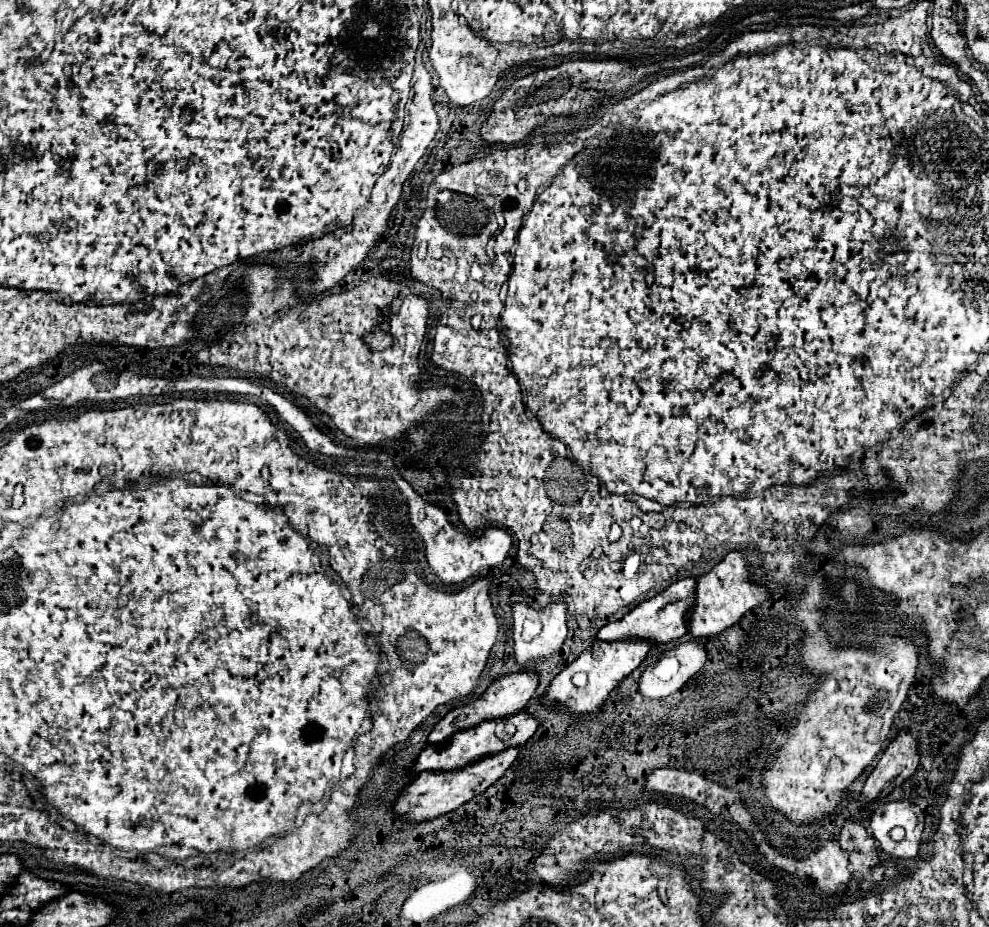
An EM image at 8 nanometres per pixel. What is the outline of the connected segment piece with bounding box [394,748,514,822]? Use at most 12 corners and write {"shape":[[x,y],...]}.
{"shape":[[514,748],[458,770],[424,770],[394,812],[410,822],[448,814],[510,766]]}

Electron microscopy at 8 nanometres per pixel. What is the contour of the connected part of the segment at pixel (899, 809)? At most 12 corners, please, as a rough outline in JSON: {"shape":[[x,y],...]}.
{"shape":[[910,800],[872,810],[886,854],[914,858],[924,814]]}

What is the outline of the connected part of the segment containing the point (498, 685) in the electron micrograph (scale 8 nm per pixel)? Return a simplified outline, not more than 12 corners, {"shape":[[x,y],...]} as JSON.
{"shape":[[534,670],[496,678],[480,698],[450,710],[432,730],[438,744],[484,720],[526,708]]}

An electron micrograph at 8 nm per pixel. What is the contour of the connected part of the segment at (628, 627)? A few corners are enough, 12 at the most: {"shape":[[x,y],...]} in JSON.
{"shape":[[696,576],[606,624],[598,640],[672,642],[688,632]]}

